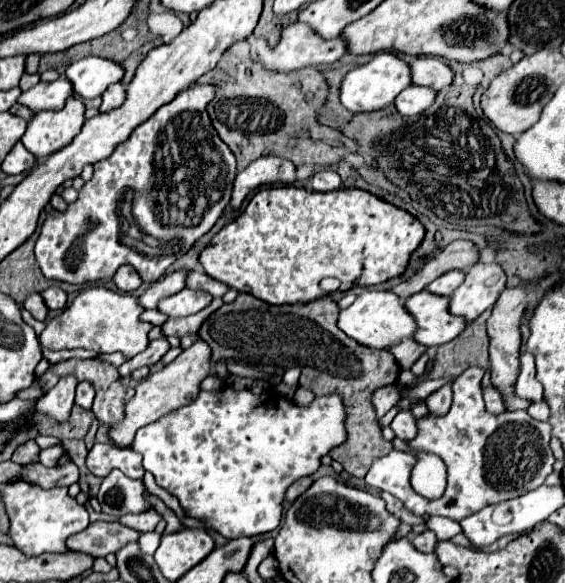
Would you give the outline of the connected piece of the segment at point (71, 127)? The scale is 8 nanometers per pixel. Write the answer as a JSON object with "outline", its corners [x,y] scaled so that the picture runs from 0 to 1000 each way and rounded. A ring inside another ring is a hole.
{"outline":[[[126,166],[108,190],[69,190],[48,214],[37,245],[65,273],[112,256],[143,225],[150,211],[147,173]]]}

